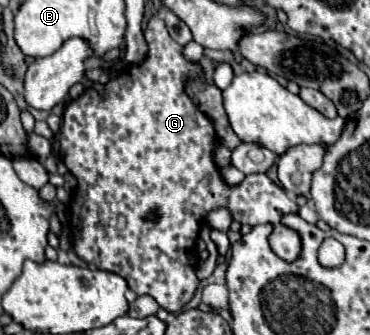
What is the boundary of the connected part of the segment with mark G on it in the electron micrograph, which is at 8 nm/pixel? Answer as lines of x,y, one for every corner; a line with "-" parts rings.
154,16
150,22
148,22
148,28
144,30
144,36
146,36
146,42
148,42
148,56
142,64
138,66
130,66
126,68
118,78
110,80
106,86
104,86
104,96
98,94
96,90
86,90
80,98
72,100
66,110
64,110
64,122
62,122
62,128
60,128
60,136
58,136
58,142
60,142
60,156
62,156
62,162
66,164
66,168
76,176
78,180
78,188
68,204
68,210
70,210
70,226
72,226
72,232
74,232
74,250
76,254
86,260
88,264
96,264
96,268
100,270
108,270
108,272
114,272
118,276
122,276
126,282
128,282
128,288
134,290
138,296
142,294
148,294
152,296
160,308
172,312
172,314
178,314
182,310
182,306
186,302
190,302
190,298
194,296
196,288
198,288
198,276
196,276
196,236
198,236
198,230
204,222
204,216
210,212
210,210
216,210
216,208
228,208
232,212
232,218
238,220
240,224
250,224
250,226
256,226
256,224
266,224
266,222
280,222
280,218
284,214
290,214
290,212
298,212
298,204
294,202
294,198
288,198
288,194
278,186
274,184
266,174
258,174
258,186
226,186
220,178
220,172
218,172
218,166
214,164
212,160
212,150
214,150
214,144
216,144
216,132
214,132
214,126
212,122
202,114
198,112
198,108
194,106
194,102
188,98
186,90
184,90
184,84
186,84
186,78
192,78
192,76
202,76
202,70
200,70
200,64
192,64
188,60
184,60
182,56
182,46
176,44
166,26
164,26
164,20
160,16

